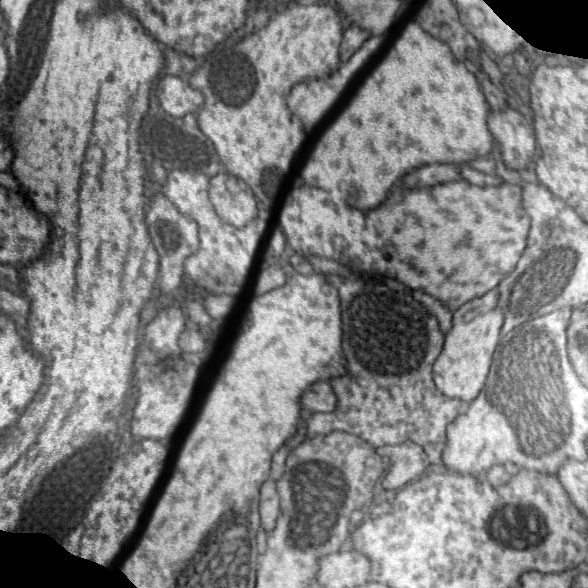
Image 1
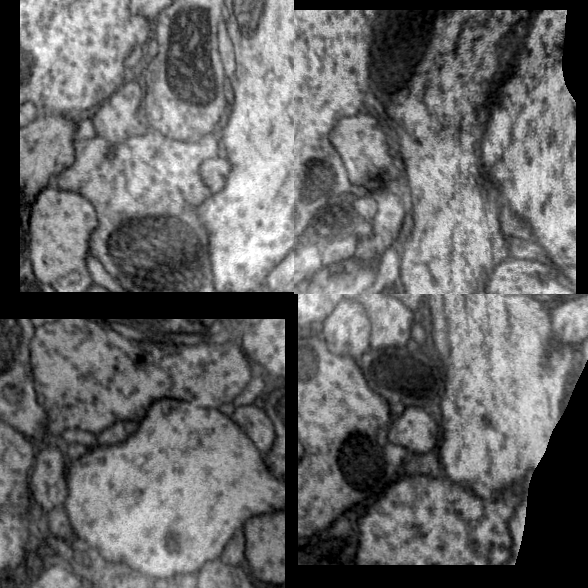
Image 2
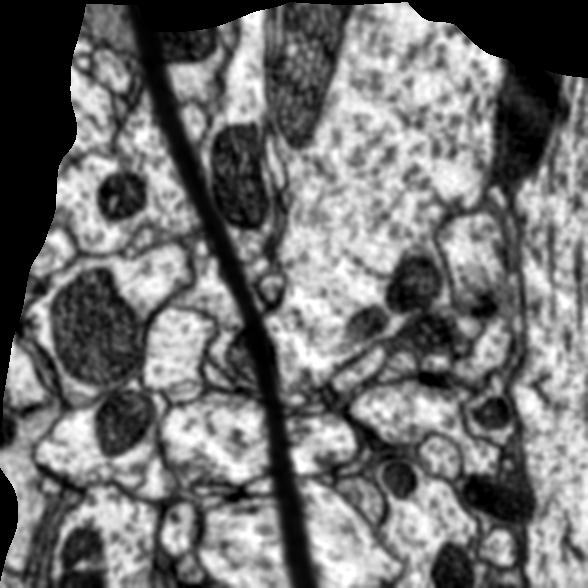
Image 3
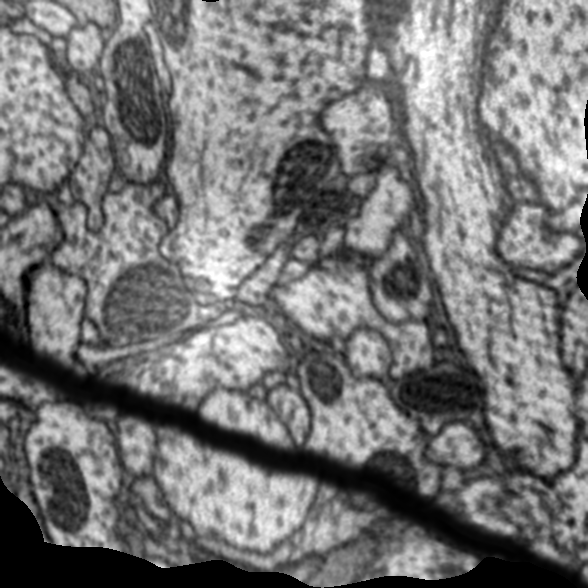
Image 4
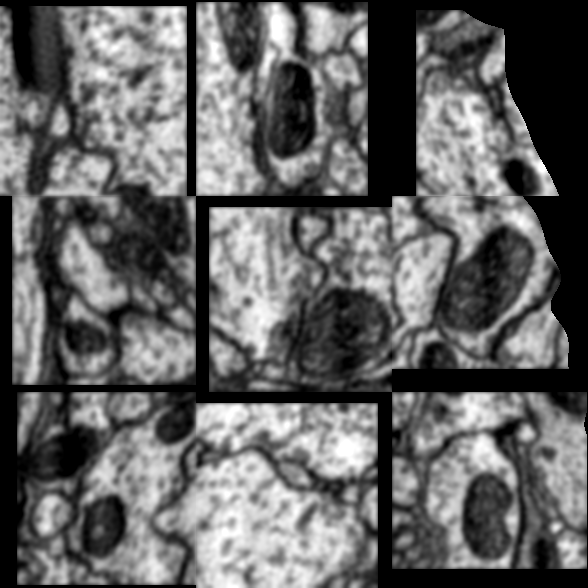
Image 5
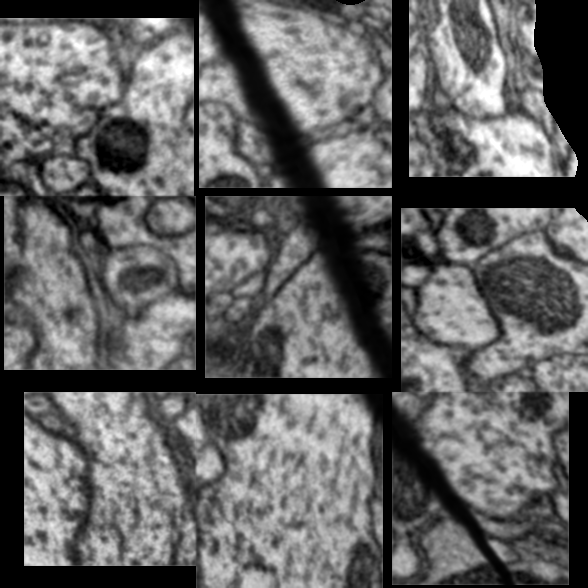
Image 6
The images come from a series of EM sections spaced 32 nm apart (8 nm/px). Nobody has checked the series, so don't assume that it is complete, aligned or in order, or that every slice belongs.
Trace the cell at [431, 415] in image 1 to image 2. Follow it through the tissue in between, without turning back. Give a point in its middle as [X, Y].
[150, 243]

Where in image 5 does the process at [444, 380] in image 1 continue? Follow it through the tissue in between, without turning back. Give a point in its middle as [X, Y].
[417, 271]

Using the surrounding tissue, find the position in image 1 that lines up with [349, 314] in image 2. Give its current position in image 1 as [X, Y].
[231, 211]

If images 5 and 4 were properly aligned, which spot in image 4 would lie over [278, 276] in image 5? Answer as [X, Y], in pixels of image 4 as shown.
[195, 242]

